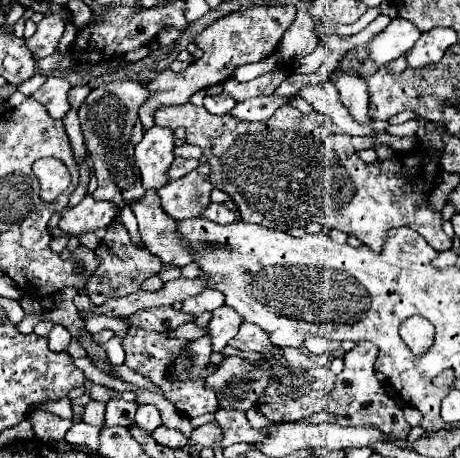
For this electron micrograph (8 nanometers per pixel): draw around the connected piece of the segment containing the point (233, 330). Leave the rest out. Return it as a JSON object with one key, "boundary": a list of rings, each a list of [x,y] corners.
{"boundary":[[[222,305],[220,309],[214,309],[212,321],[208,323],[214,351],[224,351],[228,341],[238,333],[240,323],[242,323],[242,317],[236,313],[236,309],[232,309],[228,305]]]}

